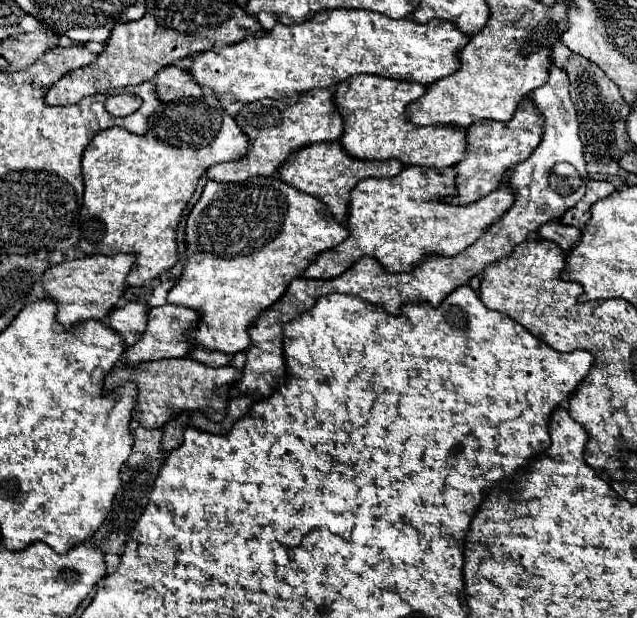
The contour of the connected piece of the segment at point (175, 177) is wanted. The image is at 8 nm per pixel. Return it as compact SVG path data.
M214 94L196 100L162 102L148 120L146 134L130 134L124 128L106 128L94 136L82 156L84 204L80 210L80 250L84 254L134 254L136 268L126 278L126 288L152 284L178 260L176 226L202 172L218 162L240 160L248 150L248 136L222 110Z

